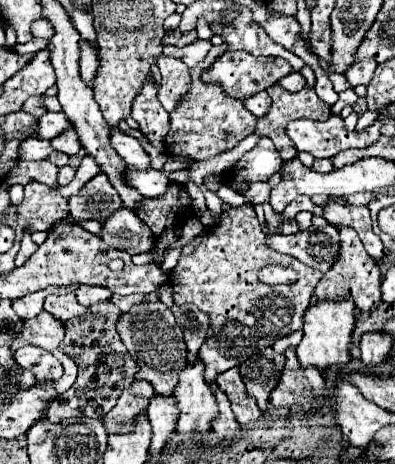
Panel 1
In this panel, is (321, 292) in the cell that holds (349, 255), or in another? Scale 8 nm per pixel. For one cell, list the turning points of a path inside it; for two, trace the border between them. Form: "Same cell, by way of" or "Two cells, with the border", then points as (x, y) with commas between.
Same cell, by way of (344, 282)

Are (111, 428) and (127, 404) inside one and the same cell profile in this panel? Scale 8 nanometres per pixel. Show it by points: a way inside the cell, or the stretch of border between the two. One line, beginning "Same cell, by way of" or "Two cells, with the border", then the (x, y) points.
Same cell, by way of (120, 418)

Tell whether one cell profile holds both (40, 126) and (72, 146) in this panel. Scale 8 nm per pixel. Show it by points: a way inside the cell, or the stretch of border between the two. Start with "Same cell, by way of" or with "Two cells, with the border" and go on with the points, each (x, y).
Two cells, with the border (50, 140), (52, 140), (52, 138), (57, 138), (64, 130), (67, 130), (69, 129), (69, 127), (71, 127)

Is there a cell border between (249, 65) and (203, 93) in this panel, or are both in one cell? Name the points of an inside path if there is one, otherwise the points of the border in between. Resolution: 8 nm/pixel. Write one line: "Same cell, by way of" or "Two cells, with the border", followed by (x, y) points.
Two cells, with the border (227, 51), (219, 58), (216, 58), (214, 63), (202, 72), (201, 79), (206, 84), (217, 84), (227, 95), (243, 101)

